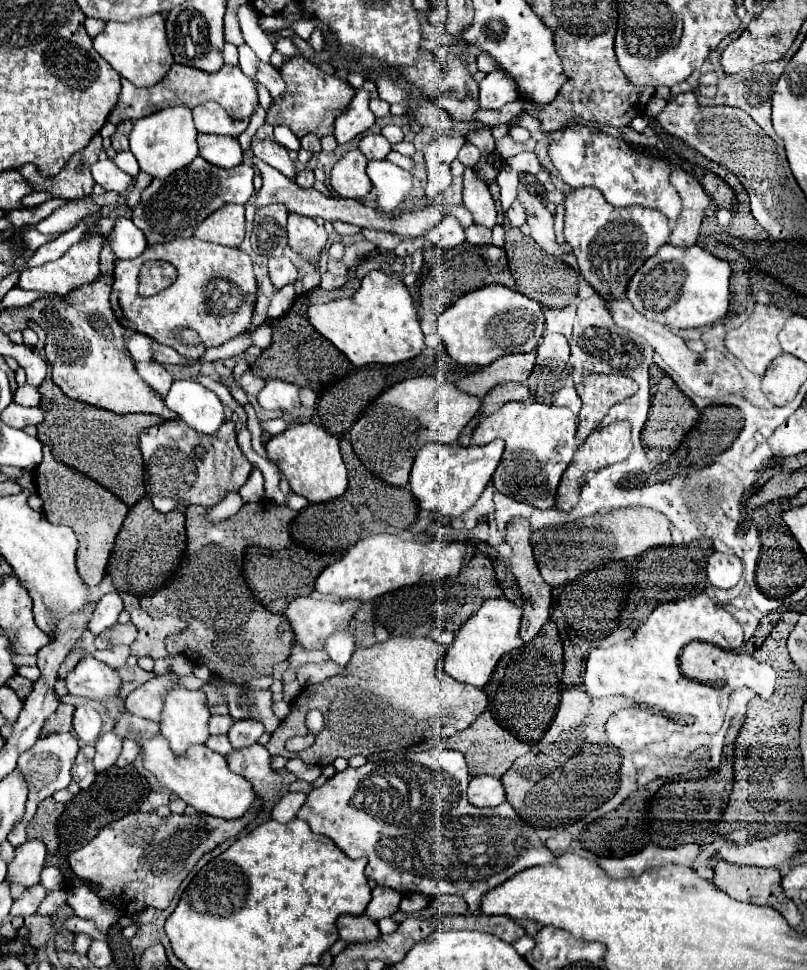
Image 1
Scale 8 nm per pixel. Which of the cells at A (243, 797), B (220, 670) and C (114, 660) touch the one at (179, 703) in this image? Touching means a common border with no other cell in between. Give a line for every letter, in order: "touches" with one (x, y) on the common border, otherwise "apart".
A: touches (172, 751)
B: apart
C: apart

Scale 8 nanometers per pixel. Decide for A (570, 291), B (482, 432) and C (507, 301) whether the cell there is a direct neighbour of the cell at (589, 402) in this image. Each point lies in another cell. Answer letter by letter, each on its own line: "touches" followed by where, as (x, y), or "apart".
A: apart
B: touches (576, 430)
C: apart

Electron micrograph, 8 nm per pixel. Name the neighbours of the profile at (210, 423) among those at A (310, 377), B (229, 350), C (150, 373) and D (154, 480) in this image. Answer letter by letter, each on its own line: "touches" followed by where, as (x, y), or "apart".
A: apart
B: apart
C: touches (170, 387)
D: touches (198, 431)

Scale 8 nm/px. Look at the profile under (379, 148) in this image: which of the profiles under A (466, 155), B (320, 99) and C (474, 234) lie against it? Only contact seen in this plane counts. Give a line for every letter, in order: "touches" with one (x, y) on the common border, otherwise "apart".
A: apart
B: apart
C: apart

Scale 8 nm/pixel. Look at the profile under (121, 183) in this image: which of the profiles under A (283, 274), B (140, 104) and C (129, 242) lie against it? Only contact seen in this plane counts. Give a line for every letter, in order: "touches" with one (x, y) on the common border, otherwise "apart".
A: apart
B: apart
C: apart

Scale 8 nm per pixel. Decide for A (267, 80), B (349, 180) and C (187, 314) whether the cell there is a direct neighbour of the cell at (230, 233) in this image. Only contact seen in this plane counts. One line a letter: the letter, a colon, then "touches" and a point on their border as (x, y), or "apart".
A: apart
B: apart
C: touches (215, 243)

